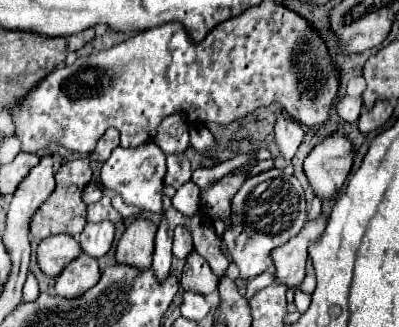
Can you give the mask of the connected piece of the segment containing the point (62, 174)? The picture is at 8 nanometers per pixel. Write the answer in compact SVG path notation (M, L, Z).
M70 160L62 164L62 168L56 172L56 188L50 194L50 198L36 210L30 222L30 234L34 238L48 238L56 234L70 234L76 236L86 226L86 204L82 200L82 190L90 182L92 170L88 160Z

